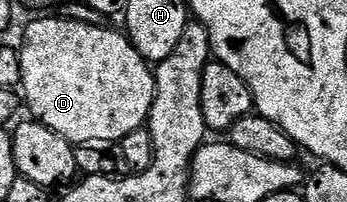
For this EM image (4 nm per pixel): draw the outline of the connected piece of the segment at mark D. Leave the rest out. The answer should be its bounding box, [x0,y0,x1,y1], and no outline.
[18,18,155,145]

